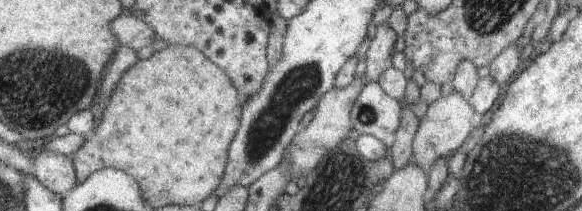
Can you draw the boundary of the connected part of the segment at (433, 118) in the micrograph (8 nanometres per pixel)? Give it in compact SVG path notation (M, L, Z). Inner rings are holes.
M459 93L439 96L431 105L427 106L425 115L419 120L415 137L412 141L412 162L419 169L431 169L431 165L439 157L447 158L463 145L467 135L474 128L471 125L473 108L468 100L463 99Z

